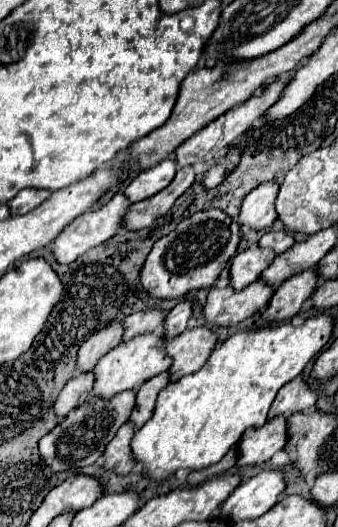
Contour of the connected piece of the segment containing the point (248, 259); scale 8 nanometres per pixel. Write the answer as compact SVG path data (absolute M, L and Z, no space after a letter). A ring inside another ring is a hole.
M252 246L244 252L238 252L232 258L230 266L230 286L234 286L236 290L246 288L248 284L260 278L260 274L268 268L268 264L274 262L274 258L276 258L274 250L260 246Z

